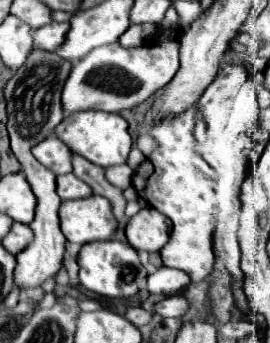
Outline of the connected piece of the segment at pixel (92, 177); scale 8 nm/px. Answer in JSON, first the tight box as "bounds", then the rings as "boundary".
{"bounds":[72,153,128,243],"boundary":[[[72,153],[72,165],[74,165],[74,173],[84,179],[90,187],[94,187],[94,195],[104,195],[106,199],[112,201],[112,207],[116,211],[116,219],[120,221],[120,233],[116,233],[116,239],[122,243],[128,243],[124,237],[124,207],[126,207],[126,199],[122,197],[122,191],[114,185],[110,185],[104,177],[104,169],[90,163],[88,159],[84,159],[78,153]]]}

